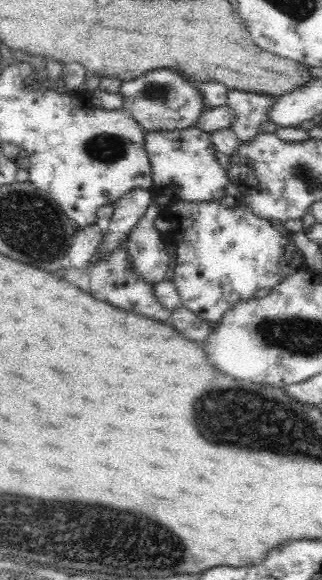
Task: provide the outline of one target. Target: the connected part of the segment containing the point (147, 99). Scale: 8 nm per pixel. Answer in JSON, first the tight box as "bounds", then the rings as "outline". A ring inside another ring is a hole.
{"bounds":[119,67,209,131],"outline":[[[160,67],[122,82],[119,94],[122,96],[126,113],[140,124],[142,130],[174,131],[196,126],[200,116],[209,109],[203,104],[200,87],[201,83],[188,80],[186,75]]]}

